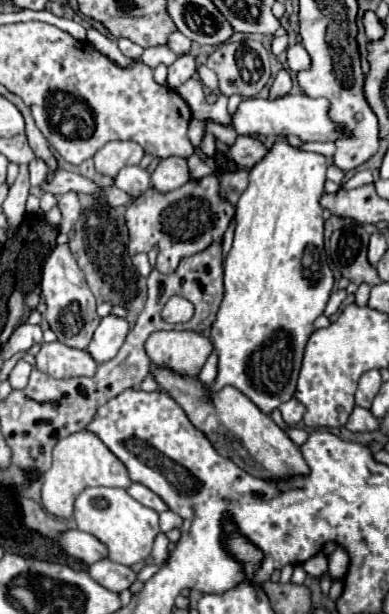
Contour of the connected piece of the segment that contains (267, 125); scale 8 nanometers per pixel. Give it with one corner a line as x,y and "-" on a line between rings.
287,94
277,100
265,100
265,98
249,98
243,100
237,114
233,116
233,128
241,136
251,136
251,134
265,134
265,136
287,136
295,134
303,142
335,142
339,138
347,138
349,132
345,124
333,122
329,116
329,100
325,98
309,98
305,94

